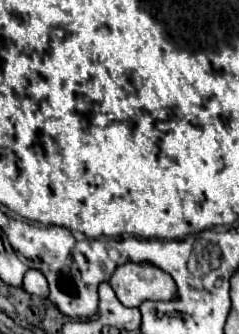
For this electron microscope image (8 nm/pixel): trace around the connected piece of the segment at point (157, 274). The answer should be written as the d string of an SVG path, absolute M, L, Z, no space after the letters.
M127 262L117 266L109 278L109 284L125 306L139 306L145 300L167 302L177 298L177 284L173 278L151 264Z

